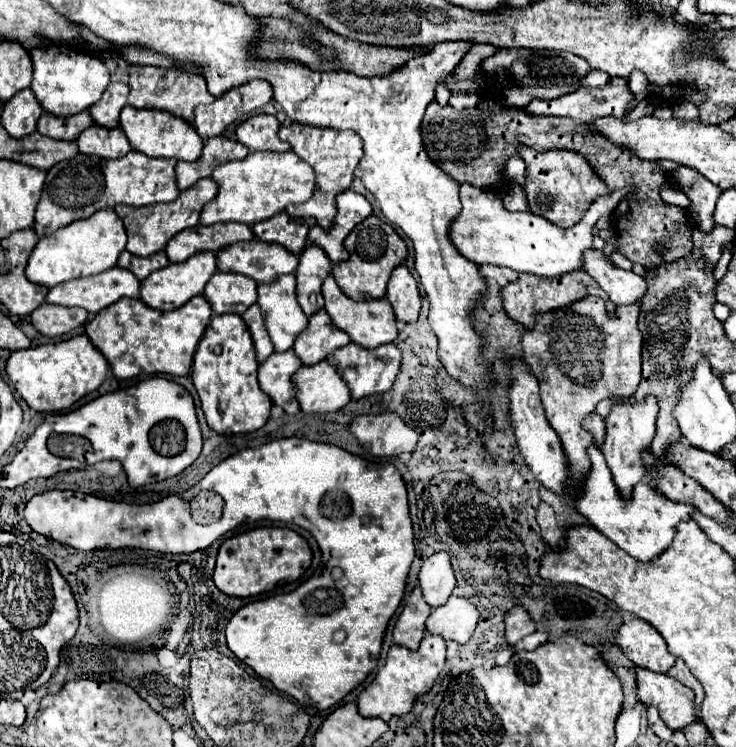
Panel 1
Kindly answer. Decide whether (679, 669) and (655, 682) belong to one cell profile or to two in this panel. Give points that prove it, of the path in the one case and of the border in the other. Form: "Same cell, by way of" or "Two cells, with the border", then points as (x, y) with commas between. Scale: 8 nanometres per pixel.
Two cells, with the border (668, 674), (670, 677), (673, 677), (674, 679), (680, 681), (680, 683), (686, 685), (686, 687), (692, 688), (694, 690), (695, 702), (698, 707)

